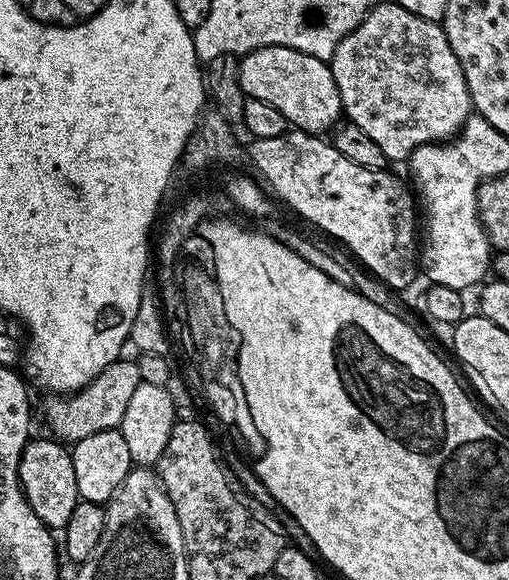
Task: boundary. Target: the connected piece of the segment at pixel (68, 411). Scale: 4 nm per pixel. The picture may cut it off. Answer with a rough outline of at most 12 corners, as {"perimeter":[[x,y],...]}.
{"perimeter":[[120,357],[74,394],[50,394],[52,434],[82,441],[121,424],[141,382]]}

